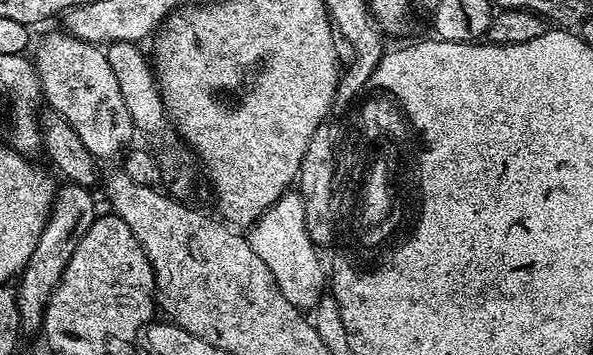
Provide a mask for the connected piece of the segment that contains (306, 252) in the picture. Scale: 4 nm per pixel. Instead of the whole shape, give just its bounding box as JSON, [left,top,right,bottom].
[248,192,326,309]

